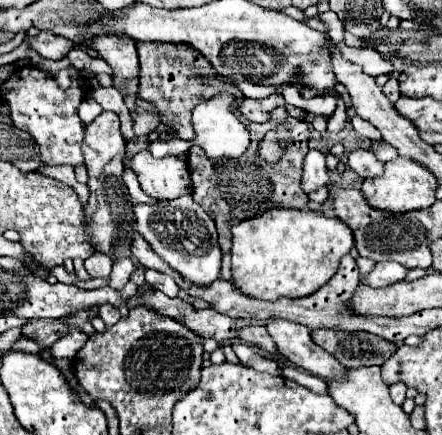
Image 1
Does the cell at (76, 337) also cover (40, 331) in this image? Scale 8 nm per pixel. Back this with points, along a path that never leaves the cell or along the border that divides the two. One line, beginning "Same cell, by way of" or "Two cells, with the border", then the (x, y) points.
Two cells, with the border (50, 349), (61, 337), (64, 337), (69, 332), (69, 327)

